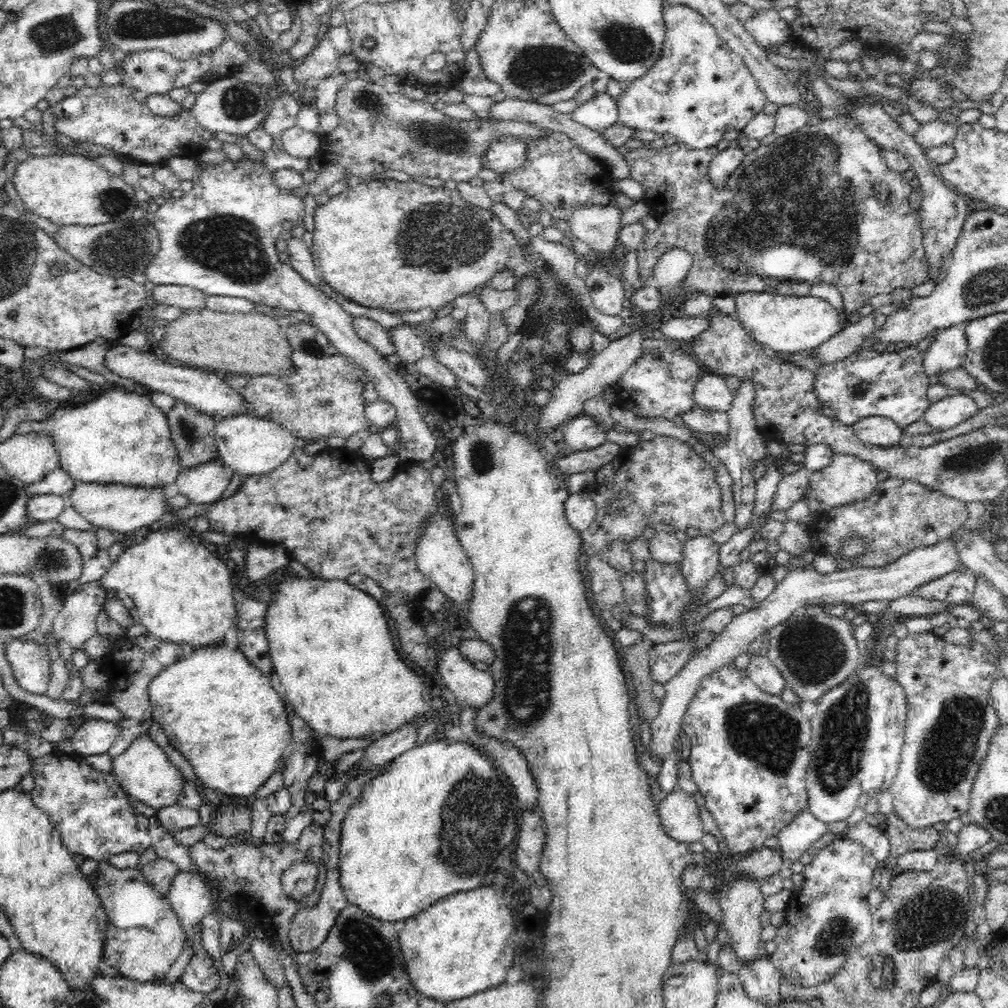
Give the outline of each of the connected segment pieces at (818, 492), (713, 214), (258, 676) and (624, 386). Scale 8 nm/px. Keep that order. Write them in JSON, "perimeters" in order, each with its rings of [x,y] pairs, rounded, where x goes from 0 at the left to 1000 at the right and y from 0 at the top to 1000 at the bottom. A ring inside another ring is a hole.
{"perimeters":[[[[827,449],[821,462],[804,469],[802,489],[821,505],[859,496],[872,479],[871,467],[866,460],[849,452]]],[[[822,112],[822,116],[815,118],[812,123],[807,125],[797,125],[794,129],[790,129],[790,131],[786,131],[786,133],[782,133],[780,135],[773,135],[769,138],[769,140],[762,144],[754,144],[750,148],[741,148],[739,155],[734,162],[734,165],[730,167],[730,169],[725,173],[724,177],[722,177],[720,181],[720,185],[716,187],[716,188],[710,188],[706,182],[703,180],[703,175],[701,175],[701,171],[703,168],[703,163],[705,159],[710,155],[711,151],[713,150],[710,145],[706,145],[704,147],[700,147],[698,149],[688,149],[688,147],[681,146],[678,143],[670,142],[668,144],[657,146],[656,148],[646,147],[641,148],[640,146],[634,148],[624,148],[621,153],[619,153],[619,158],[623,160],[623,165],[625,166],[625,171],[623,173],[623,177],[628,177],[631,181],[634,181],[640,188],[640,193],[636,197],[637,199],[643,202],[645,205],[646,212],[653,217],[653,223],[649,226],[649,230],[640,230],[638,234],[638,239],[632,244],[632,261],[633,261],[633,270],[639,277],[643,278],[644,281],[648,278],[648,268],[650,262],[653,260],[653,257],[658,254],[658,252],[665,248],[667,245],[671,247],[677,247],[679,249],[683,249],[683,252],[687,254],[687,264],[685,266],[685,270],[683,270],[683,274],[677,278],[678,282],[676,283],[676,288],[674,289],[674,293],[678,296],[682,295],[684,292],[688,292],[688,290],[695,292],[702,292],[706,294],[708,297],[721,293],[721,294],[730,294],[732,292],[740,291],[740,290],[762,290],[767,291],[767,288],[770,287],[770,284],[774,282],[773,279],[786,279],[786,281],[802,281],[802,283],[806,284],[808,282],[823,282],[827,284],[829,287],[832,288],[832,292],[836,297],[837,302],[837,312],[836,313],[839,317],[845,317],[852,313],[851,308],[852,306],[857,305],[859,302],[863,301],[863,298],[871,292],[882,292],[885,291],[889,287],[907,287],[909,284],[914,284],[915,282],[919,282],[921,280],[921,276],[923,276],[923,271],[921,271],[921,257],[919,257],[919,247],[917,247],[917,239],[915,238],[915,227],[913,227],[913,213],[912,208],[906,207],[903,205],[903,199],[901,199],[901,194],[904,193],[904,188],[907,186],[907,182],[903,182],[897,179],[895,173],[892,171],[886,170],[881,164],[880,161],[877,159],[876,156],[876,149],[877,147],[871,145],[866,139],[863,139],[860,136],[860,132],[857,131],[857,128],[854,126],[854,123],[848,123],[848,119],[842,115],[842,113],[835,113],[835,115],[831,115],[830,113]]],[[[224,638],[192,644],[187,651],[160,665],[146,683],[152,712],[172,742],[188,756],[198,776],[220,789],[242,792],[252,790],[274,766],[289,734],[282,693],[274,685],[274,675],[250,661],[236,642],[229,643]]],[[[640,336],[638,351],[609,379],[612,397],[609,401],[627,407],[635,413],[668,417],[688,403],[688,389],[695,373],[695,362],[687,357],[675,343],[675,339],[663,336]],[[649,351],[654,351],[649,354]]]]}

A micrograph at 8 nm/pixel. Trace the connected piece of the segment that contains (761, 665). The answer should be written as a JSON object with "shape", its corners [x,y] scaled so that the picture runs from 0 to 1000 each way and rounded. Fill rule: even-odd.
{"shape":[[[745,651],[744,658],[739,664],[740,670],[746,674],[754,685],[774,690],[776,685],[780,683],[778,670],[759,651]]]}

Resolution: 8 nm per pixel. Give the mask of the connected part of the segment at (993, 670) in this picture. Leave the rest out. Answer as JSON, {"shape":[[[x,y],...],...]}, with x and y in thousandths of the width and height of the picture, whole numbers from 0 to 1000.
{"shape":[[[926,627],[901,628],[899,633],[892,635],[888,646],[890,650],[887,657],[888,669],[886,672],[891,676],[891,679],[897,683],[899,699],[901,699],[901,712],[899,712],[899,722],[897,722],[897,738],[893,748],[891,767],[889,768],[887,777],[882,782],[887,792],[887,802],[885,806],[889,807],[889,811],[897,814],[901,820],[908,823],[918,823],[919,821],[925,820],[929,815],[942,815],[943,813],[952,812],[954,808],[961,806],[963,785],[973,762],[974,754],[976,754],[976,750],[980,747],[980,740],[982,739],[982,734],[986,726],[988,726],[988,722],[994,719],[990,714],[988,703],[985,701],[982,684],[984,683],[984,677],[994,672],[995,669],[990,662],[991,655],[988,654],[976,640],[967,635],[958,641],[957,639],[950,640],[937,636],[935,632],[932,632]]]}

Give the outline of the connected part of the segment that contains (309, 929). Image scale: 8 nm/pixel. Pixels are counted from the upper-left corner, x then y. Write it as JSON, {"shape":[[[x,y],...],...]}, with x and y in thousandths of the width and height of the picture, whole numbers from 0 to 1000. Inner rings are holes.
{"shape":[[[335,860],[324,865],[317,895],[312,901],[296,905],[286,921],[286,930],[293,943],[308,944],[322,933],[334,911],[344,900],[345,892],[337,878]]]}

